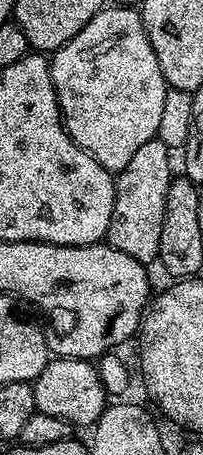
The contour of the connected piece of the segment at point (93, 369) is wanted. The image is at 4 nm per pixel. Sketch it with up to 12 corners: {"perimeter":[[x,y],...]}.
{"perimeter":[[52,357],[35,409],[94,427],[109,405],[98,365]]}

